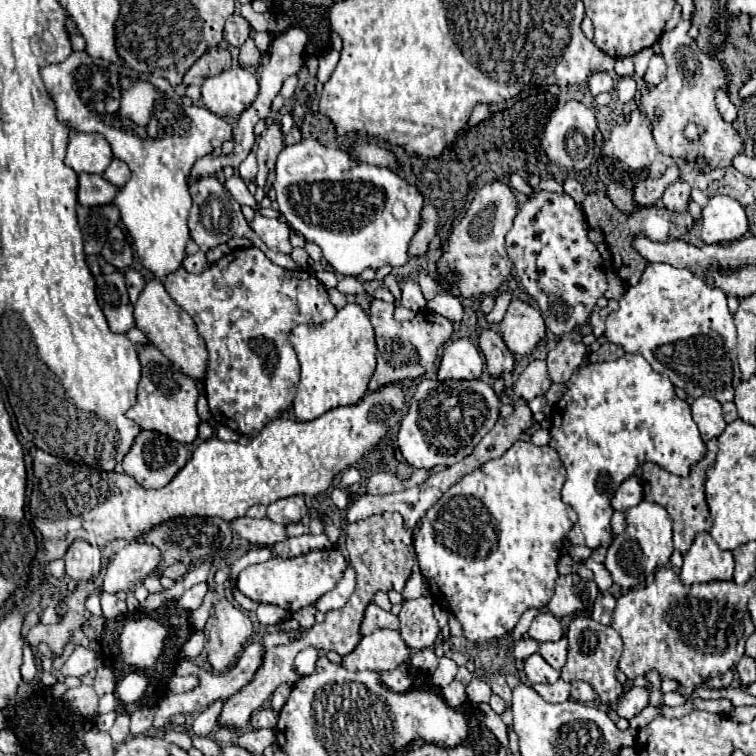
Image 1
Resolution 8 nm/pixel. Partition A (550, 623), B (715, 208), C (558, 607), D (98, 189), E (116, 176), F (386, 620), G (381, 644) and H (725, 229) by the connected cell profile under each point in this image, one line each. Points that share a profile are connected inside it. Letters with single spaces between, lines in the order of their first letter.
A
B H
C
D
E
F
G

